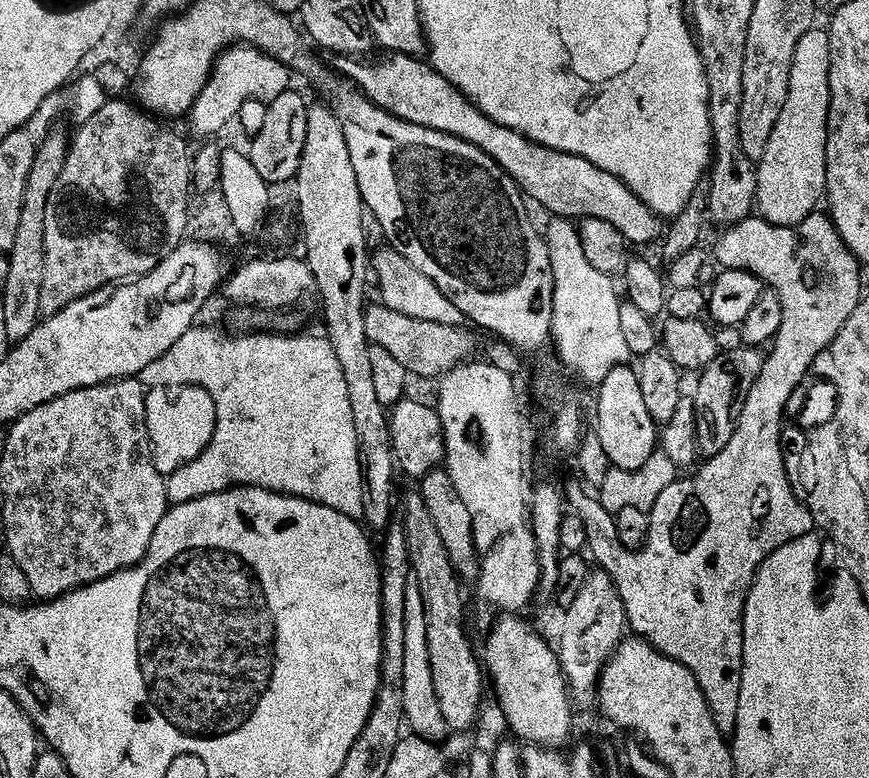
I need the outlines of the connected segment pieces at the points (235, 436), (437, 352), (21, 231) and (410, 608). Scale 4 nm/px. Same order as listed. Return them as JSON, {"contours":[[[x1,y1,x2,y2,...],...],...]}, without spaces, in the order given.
{"contours":[[[193,326,188,329,187,334,181,338,170,350,159,360,151,363,140,375,140,381,145,391,179,388,194,384,198,390,200,400,213,399,216,405,216,420,212,443,206,446,199,459,189,462,179,477,180,484,192,491,191,495,196,498,211,498,221,492,243,486,245,489,263,490,268,494,279,494,290,496,298,500,309,500,315,504,322,504,330,510,337,510,355,520,363,519,364,511,358,502,358,487,362,485,362,466,358,454,358,438,354,430,354,410,350,410,350,394,346,390,346,378,342,374,342,362,338,362,338,354,334,354,334,346,323,335,300,336,301,334,236,334,240,336,227,336,216,328,200,328]],[[383,306,369,307,364,314,366,338,371,346,382,346,406,371,426,377,444,378,461,364,471,361,476,340,467,327,442,326,442,322,422,322,422,318,406,318,398,310]],[[60,130,49,132,39,141,34,170,30,170,30,178,22,202,22,222,18,226,18,239,14,241,14,250,8,253,10,278,6,278,6,290,2,293,4,300,2,310,6,314,6,334,12,342,25,340,42,319,40,299,43,274,46,270,46,202,50,198,50,190,54,188,54,182,58,182,62,174,62,166,66,166,69,147,70,140,67,135,64,137]],[[416,586,406,590,406,674,402,678,402,698,406,724,415,735,431,744,443,745,450,735,448,723,442,717,434,694,434,678,428,668,428,631,424,614,422,594]]]}

